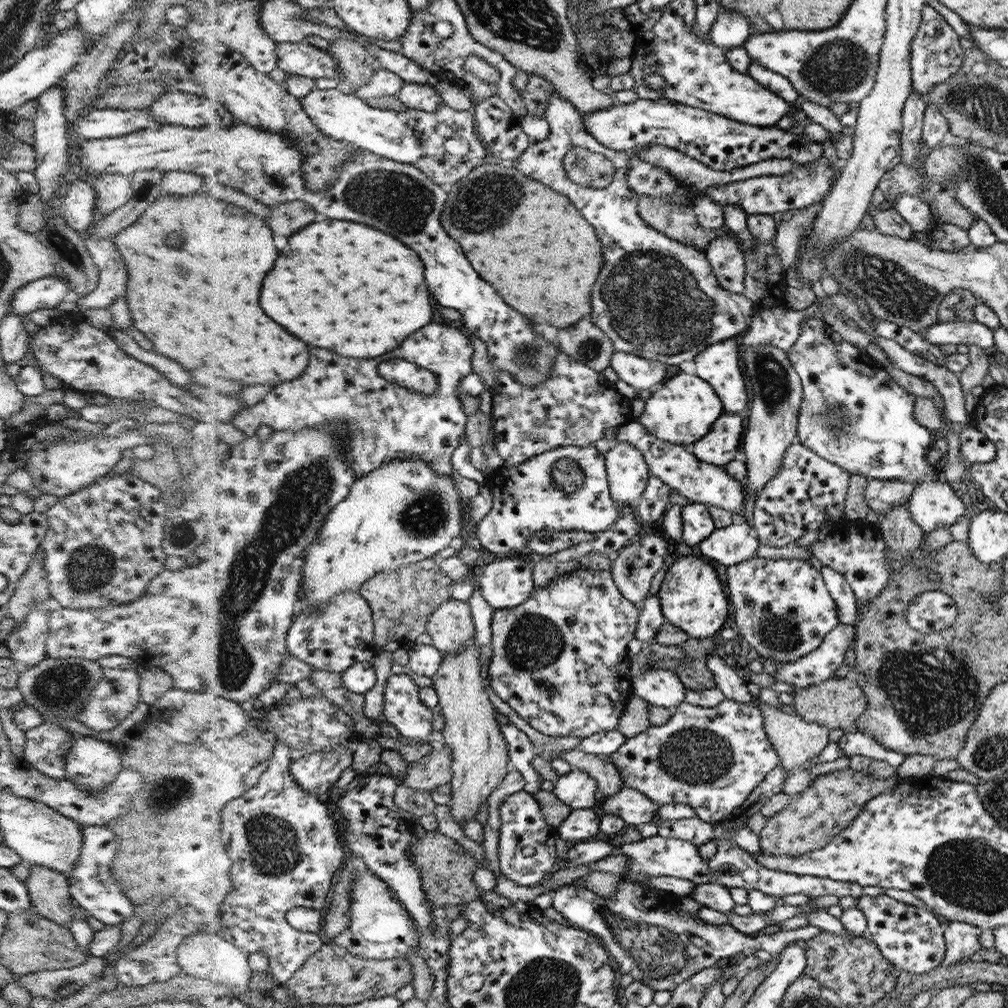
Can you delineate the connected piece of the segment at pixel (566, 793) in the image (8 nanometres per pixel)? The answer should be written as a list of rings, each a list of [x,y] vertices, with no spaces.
[[[573,769],[558,778],[552,792],[573,810],[581,810],[582,808],[596,807],[594,798],[597,788],[599,786],[596,779],[591,778],[584,771]]]

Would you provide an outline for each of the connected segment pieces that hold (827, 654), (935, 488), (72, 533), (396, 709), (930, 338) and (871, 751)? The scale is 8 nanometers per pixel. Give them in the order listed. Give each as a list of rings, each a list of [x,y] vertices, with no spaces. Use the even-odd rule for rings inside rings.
[[[838,624],[827,634],[818,649],[798,661],[779,664],[772,676],[776,682],[794,685],[794,691],[830,679],[844,662],[849,647],[854,644],[853,636],[856,638],[854,625]]]
[[[944,479],[917,484],[908,505],[912,519],[922,527],[924,533],[950,527],[967,514],[964,502]]]
[[[130,472],[110,477],[104,476],[104,479],[97,479],[96,483],[82,487],[80,490],[59,499],[46,512],[48,532],[46,532],[46,536],[44,536],[40,543],[42,550],[44,550],[44,570],[48,574],[47,580],[51,602],[66,609],[90,610],[90,608],[100,608],[100,610],[104,610],[104,608],[108,608],[112,604],[128,604],[128,602],[138,600],[140,594],[144,594],[144,591],[147,590],[152,578],[160,574],[164,569],[167,554],[163,551],[162,539],[164,539],[166,514],[166,506],[160,494],[160,489]]]
[[[408,672],[392,675],[386,686],[386,717],[389,725],[396,726],[400,735],[411,738],[414,742],[426,744],[430,742],[430,736],[434,734],[434,718],[436,714],[432,708],[424,703],[421,696],[421,688],[412,680]]]
[[[966,320],[955,322],[942,322],[940,325],[932,326],[922,333],[923,338],[934,345],[940,344],[966,344],[975,345],[982,349],[988,349],[996,345],[993,331],[986,326]]]
[[[859,730],[846,732],[836,743],[840,745],[840,749],[842,749],[848,757],[858,754],[858,756],[868,756],[868,758],[871,759],[885,760],[892,767],[894,766],[896,770],[898,766],[904,762],[906,757],[902,753],[884,748],[884,746],[876,742],[874,738]]]

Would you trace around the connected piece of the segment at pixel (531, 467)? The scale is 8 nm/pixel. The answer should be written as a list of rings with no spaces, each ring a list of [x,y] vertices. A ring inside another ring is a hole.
[[[595,445],[585,448],[562,447],[530,458],[520,466],[503,465],[485,477],[484,484],[491,490],[493,500],[488,514],[478,523],[475,536],[482,546],[498,556],[518,554],[526,542],[526,534],[554,531],[590,532],[606,531],[615,524],[619,516],[619,506],[611,496],[608,482],[606,455],[598,451]],[[562,458],[572,458],[584,472],[584,483],[576,491],[564,491],[554,485],[552,466]]]

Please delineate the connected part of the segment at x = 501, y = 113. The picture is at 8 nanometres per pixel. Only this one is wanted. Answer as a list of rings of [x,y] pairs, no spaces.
[[[492,96],[472,108],[476,118],[476,129],[484,139],[488,150],[492,151],[491,159],[499,163],[511,164],[520,154],[527,152],[531,145],[526,133],[521,127],[521,118],[517,117],[512,109],[500,96]]]

